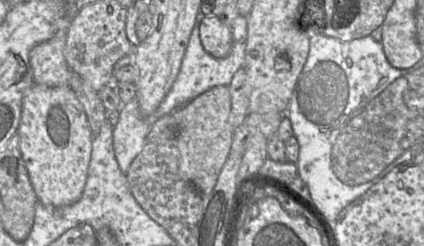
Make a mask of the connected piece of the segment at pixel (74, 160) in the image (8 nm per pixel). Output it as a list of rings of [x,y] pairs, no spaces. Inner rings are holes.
[[[34,83],[23,99],[17,131],[21,156],[38,201],[51,207],[77,202],[88,176],[93,135],[73,90]]]

